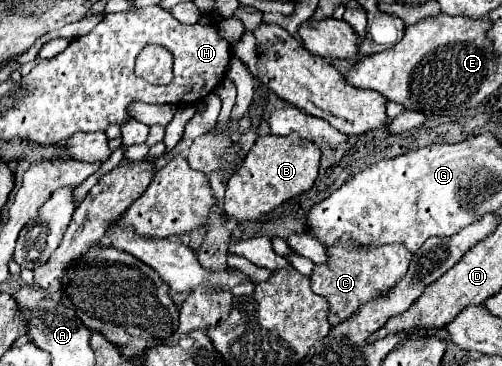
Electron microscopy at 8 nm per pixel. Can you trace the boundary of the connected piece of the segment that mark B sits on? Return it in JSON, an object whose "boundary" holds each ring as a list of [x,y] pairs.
{"boundary":[[[300,135],[258,137],[240,169],[226,183],[226,215],[236,221],[252,221],[282,205],[284,201],[308,191],[318,177],[320,155],[320,147],[314,141],[302,139]]]}

